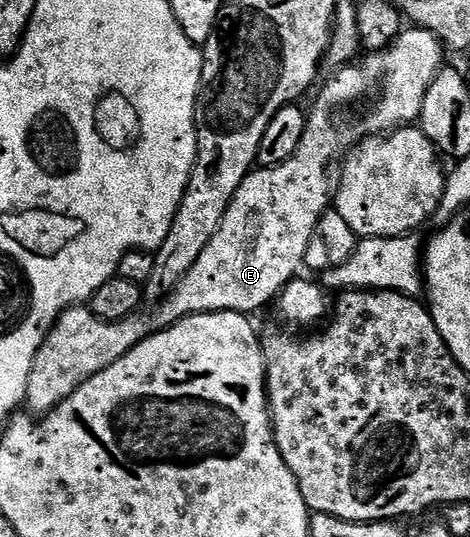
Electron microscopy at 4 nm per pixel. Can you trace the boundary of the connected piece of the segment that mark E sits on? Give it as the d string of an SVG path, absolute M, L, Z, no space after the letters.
M406 28L384 50L365 53L359 60L339 67L333 73L336 75L321 88L320 95L313 100L312 110L310 106L302 144L298 144L296 154L277 166L253 169L246 180L242 180L238 192L234 192L234 200L230 200L230 208L226 208L226 216L222 216L222 224L218 224L218 232L214 232L210 244L206 244L206 249L202 256L198 256L194 268L186 272L186 276L172 289L171 294L153 309L156 311L152 315L137 312L129 318L123 318L121 322L107 322L83 305L74 306L60 315L60 319L53 324L52 331L46 336L42 348L38 348L34 356L34 364L28 377L27 409L36 416L50 413L86 380L102 372L102 368L110 368L110 364L122 360L122 356L126 356L126 352L133 350L143 338L155 331L168 329L178 320L192 314L213 314L219 310L253 312L252 310L262 309L271 298L273 301L301 273L306 252L314 245L315 238L312 237L315 234L317 237L322 219L329 213L330 199L334 194L333 183L328 183L328 169L332 166L332 158L343 159L352 147L366 138L383 136L399 130L401 126L415 123L422 112L426 92L430 92L430 84L434 84L436 75L445 65L444 54L446 55L446 48L430 31Z

